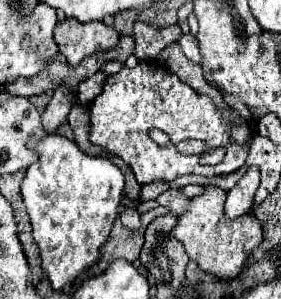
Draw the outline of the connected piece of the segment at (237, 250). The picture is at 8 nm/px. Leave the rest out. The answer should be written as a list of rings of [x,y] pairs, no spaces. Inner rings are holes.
[[[205,186],[203,194],[195,196],[189,202],[189,208],[179,216],[177,226],[173,228],[173,236],[185,246],[191,260],[199,264],[209,274],[221,278],[235,278],[241,272],[249,252],[257,248],[263,240],[261,224],[253,214],[243,214],[239,218],[229,220],[223,210],[225,192],[215,186]]]

